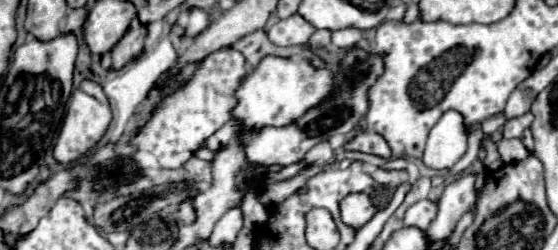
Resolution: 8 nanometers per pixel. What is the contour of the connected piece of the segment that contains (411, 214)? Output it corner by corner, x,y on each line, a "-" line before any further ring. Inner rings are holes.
419,200
405,212
405,226
415,226
419,230
427,230
431,220
437,214
437,204
431,200

